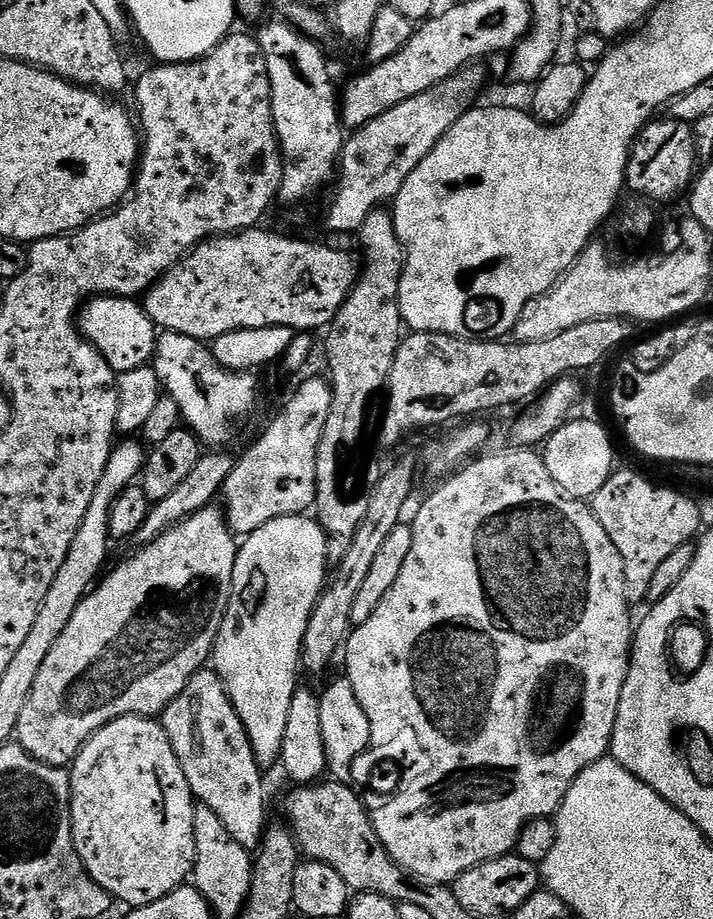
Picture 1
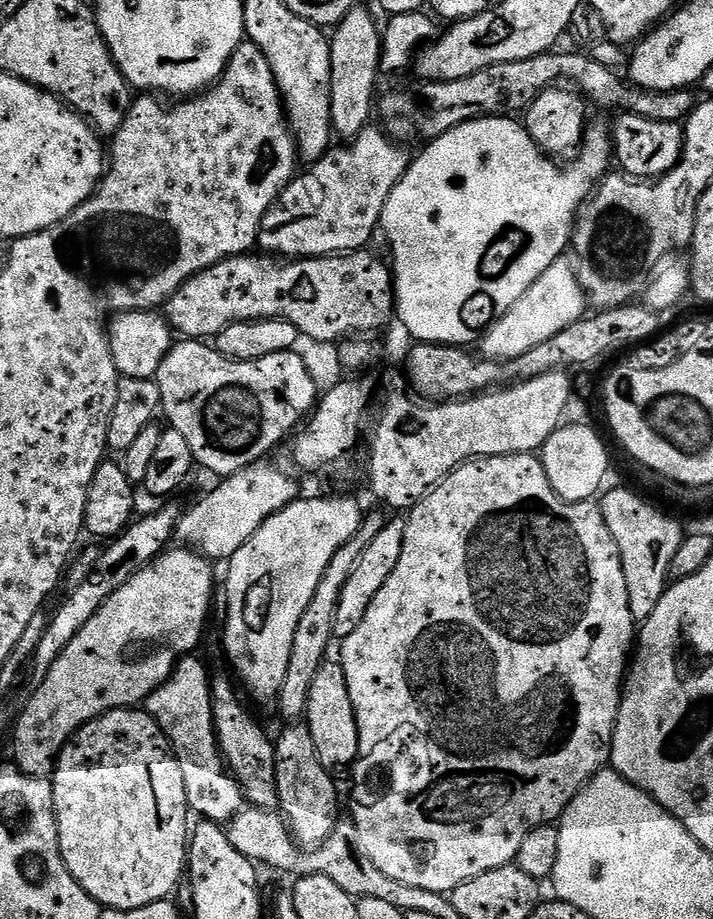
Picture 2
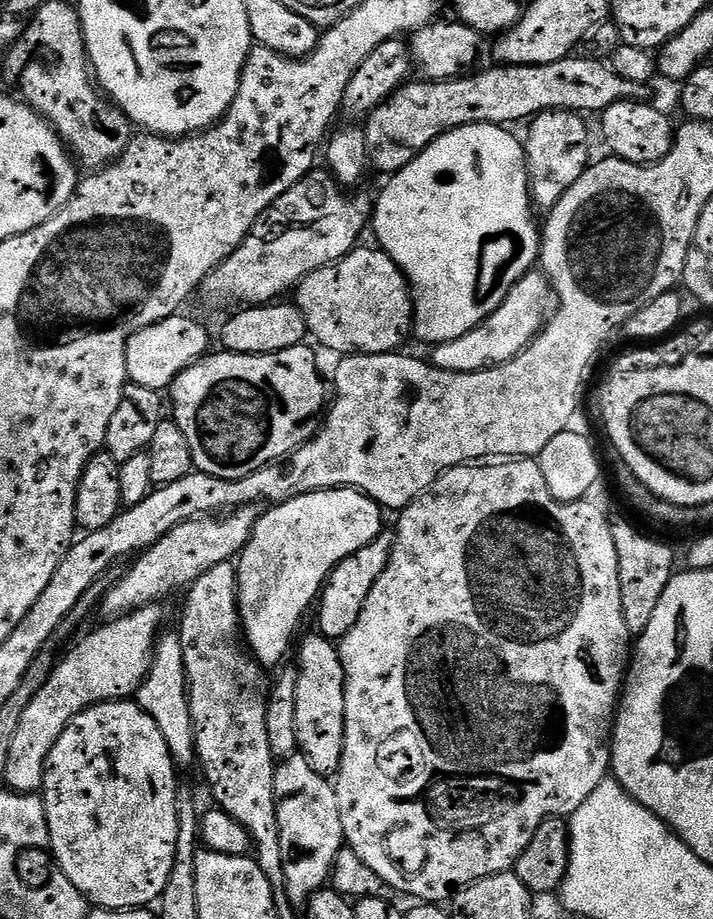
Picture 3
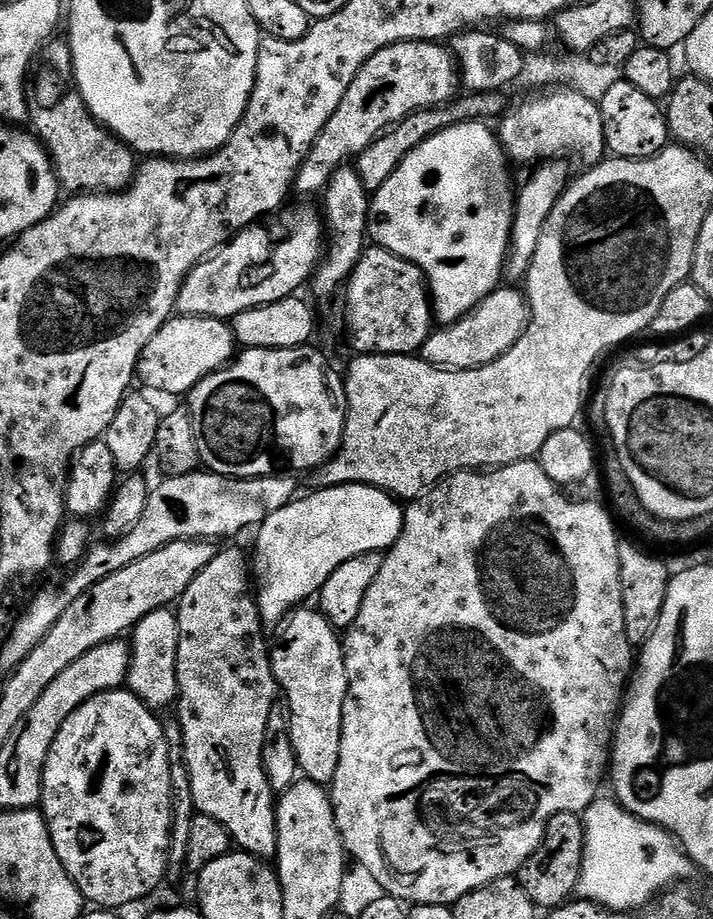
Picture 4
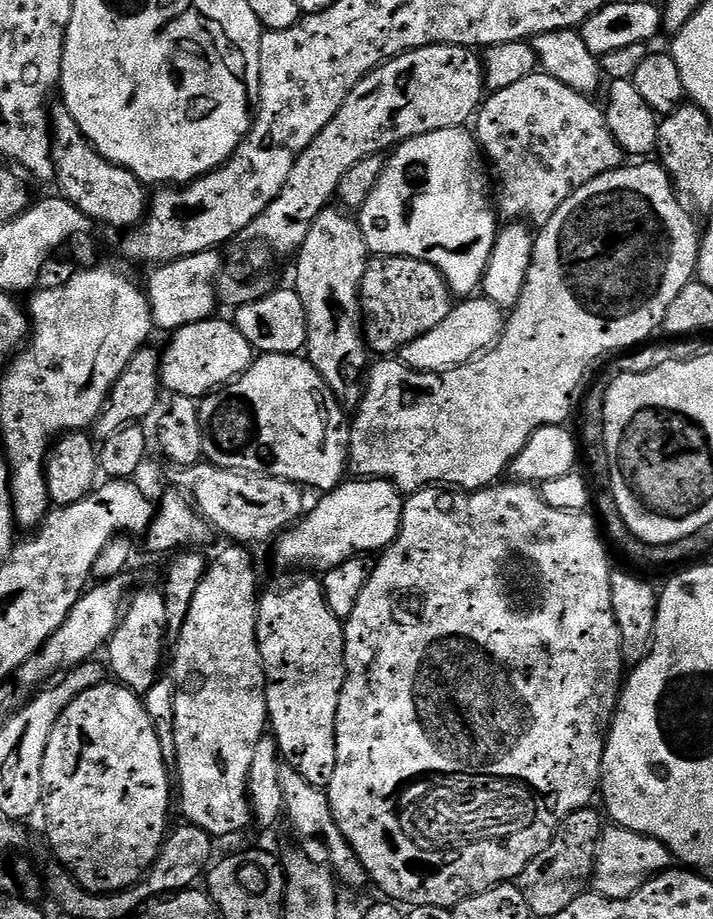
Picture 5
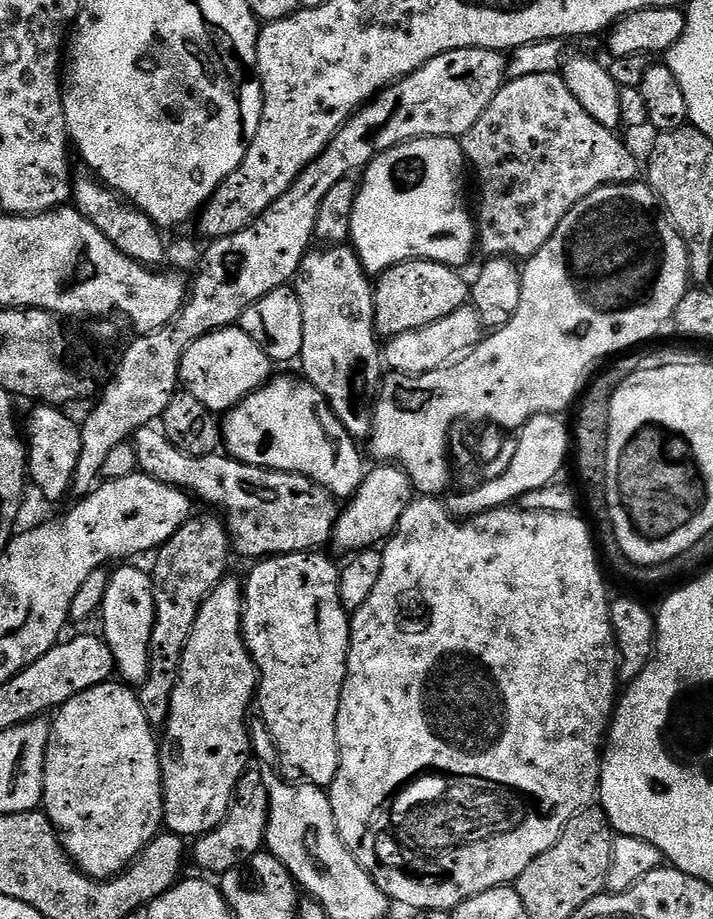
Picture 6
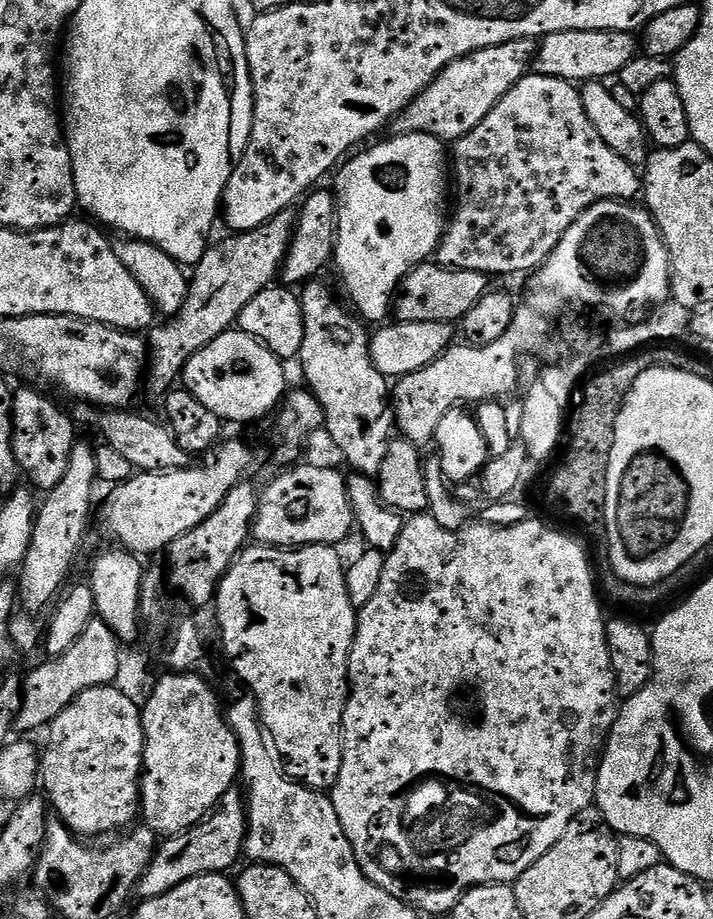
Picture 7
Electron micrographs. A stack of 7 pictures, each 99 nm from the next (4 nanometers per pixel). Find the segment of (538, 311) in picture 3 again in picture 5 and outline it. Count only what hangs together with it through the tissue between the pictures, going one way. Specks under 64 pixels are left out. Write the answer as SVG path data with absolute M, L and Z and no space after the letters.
M464 298L453 303L450 314L446 314L434 330L422 334L422 338L414 338L414 342L400 349L398 356L406 367L415 372L449 372L451 368L460 368L489 352L500 341L505 323L505 309L494 302L483 298Z

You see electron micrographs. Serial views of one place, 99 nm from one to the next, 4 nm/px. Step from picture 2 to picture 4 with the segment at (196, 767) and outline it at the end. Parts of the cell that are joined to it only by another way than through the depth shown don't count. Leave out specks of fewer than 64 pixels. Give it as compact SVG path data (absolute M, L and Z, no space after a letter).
M171 607L159 608L142 618L131 629L130 659L127 691L133 692L143 704L153 710L168 708L177 703L180 687L176 681L176 651L178 650L178 622Z

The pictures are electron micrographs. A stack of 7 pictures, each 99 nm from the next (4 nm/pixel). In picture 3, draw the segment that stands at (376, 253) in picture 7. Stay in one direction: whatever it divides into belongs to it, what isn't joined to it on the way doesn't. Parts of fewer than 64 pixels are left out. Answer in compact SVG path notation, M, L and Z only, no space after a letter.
M471 124L450 130L442 134L430 146L426 146L416 157L404 167L401 172L395 173L392 180L377 195L374 200L374 211L370 217L371 231L376 231L375 243L388 253L399 268L408 277L408 283L414 297L414 336L415 339L425 340L428 346L445 344L454 338L462 338L462 334L470 334L510 294L513 286L525 276L527 272L537 267L540 258L540 245L542 243L542 228L532 217L534 213L534 193L530 187L530 173L528 171L528 157L524 154L521 137L516 137L515 131L498 124Z

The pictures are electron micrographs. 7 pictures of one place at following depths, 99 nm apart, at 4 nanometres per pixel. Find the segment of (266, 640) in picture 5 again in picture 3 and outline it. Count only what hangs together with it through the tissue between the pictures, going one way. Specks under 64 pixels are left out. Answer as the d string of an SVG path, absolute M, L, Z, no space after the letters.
M319 634L305 638L298 663L298 748L307 757L310 766L323 776L331 777L340 771L344 754L344 667L340 661L340 649L333 641Z

